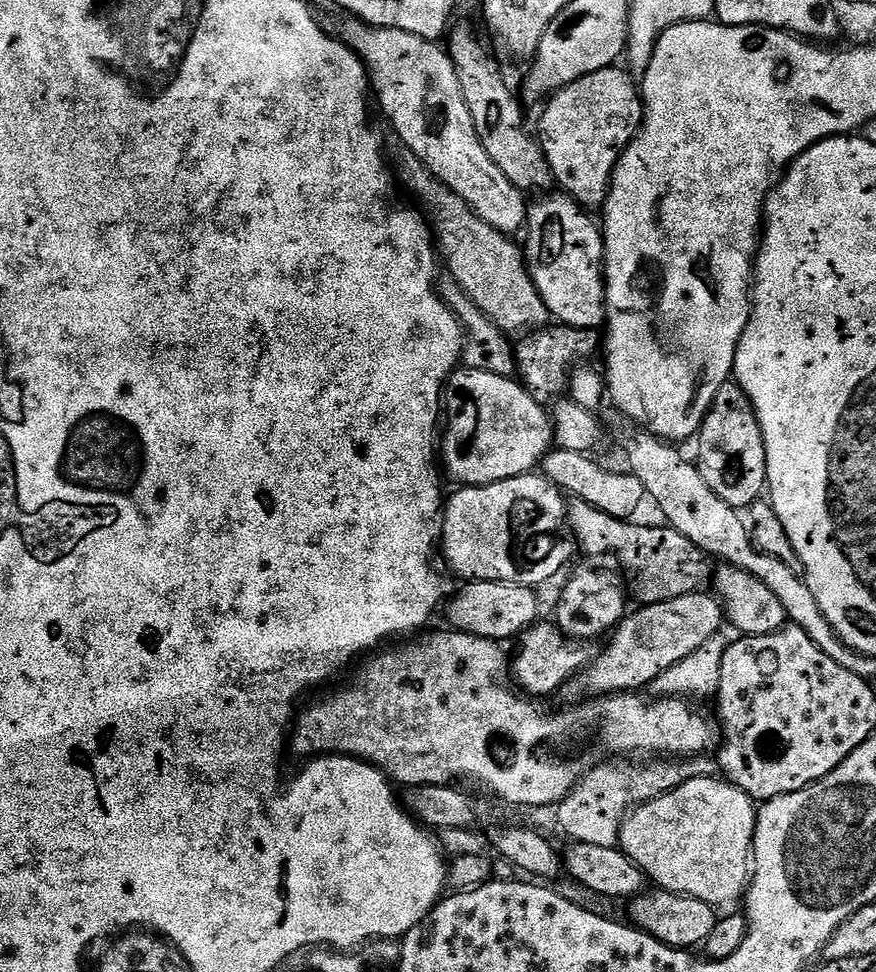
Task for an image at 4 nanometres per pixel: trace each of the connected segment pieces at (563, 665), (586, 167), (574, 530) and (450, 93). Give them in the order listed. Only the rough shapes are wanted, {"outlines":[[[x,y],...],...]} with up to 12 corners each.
{"outlines":[[[554,622],[532,624],[511,657],[515,687],[559,693],[594,659]],[[603,68],[553,92],[538,136],[585,210],[607,200],[644,122],[641,89]],[[577,498],[581,553],[616,552],[641,605],[690,594],[709,557],[671,526],[646,529]],[[345,19],[408,148],[490,226],[526,196],[494,166],[437,41]]]}

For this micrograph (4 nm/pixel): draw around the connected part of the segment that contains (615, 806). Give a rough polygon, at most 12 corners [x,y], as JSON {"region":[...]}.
{"region":[[609,758],[555,805],[573,841],[617,847],[633,808],[718,764]]}

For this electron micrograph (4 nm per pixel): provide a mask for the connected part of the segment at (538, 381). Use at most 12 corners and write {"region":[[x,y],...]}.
{"region":[[548,326],[519,337],[516,371],[539,404],[565,395],[595,328]]}

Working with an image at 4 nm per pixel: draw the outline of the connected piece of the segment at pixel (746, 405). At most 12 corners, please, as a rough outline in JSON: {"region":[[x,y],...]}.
{"region":[[739,384],[700,425],[698,467],[737,510],[768,483],[764,435]]}

